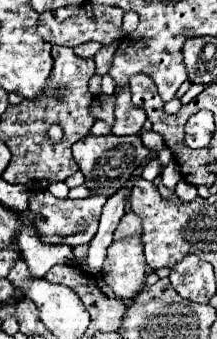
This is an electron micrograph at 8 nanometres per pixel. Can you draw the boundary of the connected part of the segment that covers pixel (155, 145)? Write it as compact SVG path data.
M142 131L140 133L140 137L142 137L142 141L144 141L144 145L154 153L154 155L158 155L166 145L164 145L164 139L162 137L158 137L154 131Z

